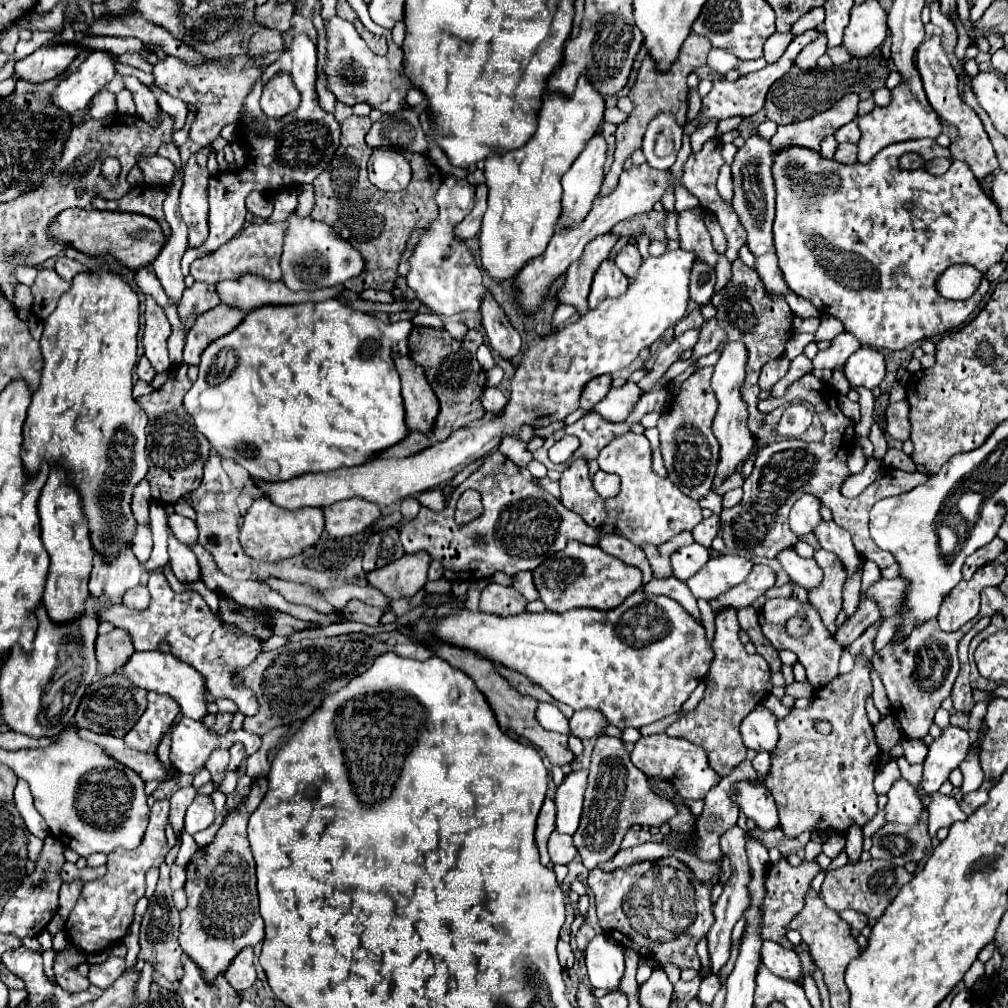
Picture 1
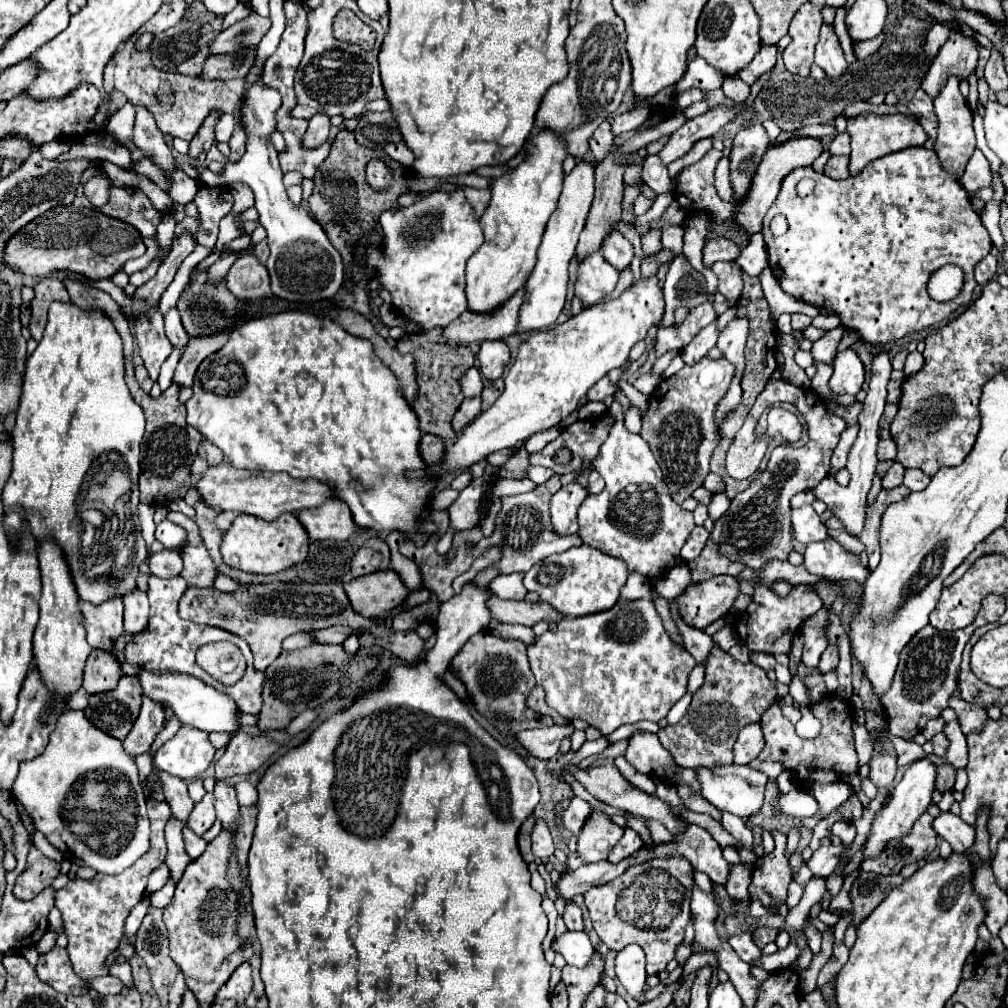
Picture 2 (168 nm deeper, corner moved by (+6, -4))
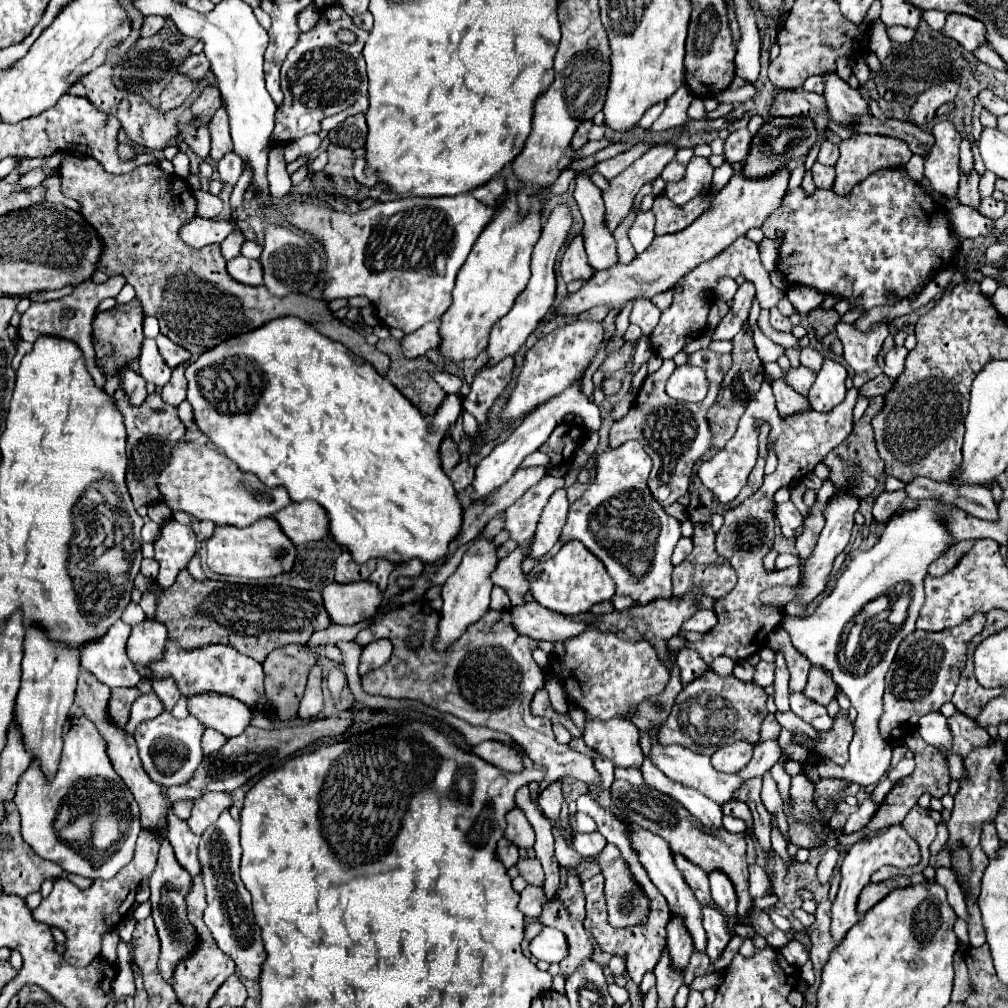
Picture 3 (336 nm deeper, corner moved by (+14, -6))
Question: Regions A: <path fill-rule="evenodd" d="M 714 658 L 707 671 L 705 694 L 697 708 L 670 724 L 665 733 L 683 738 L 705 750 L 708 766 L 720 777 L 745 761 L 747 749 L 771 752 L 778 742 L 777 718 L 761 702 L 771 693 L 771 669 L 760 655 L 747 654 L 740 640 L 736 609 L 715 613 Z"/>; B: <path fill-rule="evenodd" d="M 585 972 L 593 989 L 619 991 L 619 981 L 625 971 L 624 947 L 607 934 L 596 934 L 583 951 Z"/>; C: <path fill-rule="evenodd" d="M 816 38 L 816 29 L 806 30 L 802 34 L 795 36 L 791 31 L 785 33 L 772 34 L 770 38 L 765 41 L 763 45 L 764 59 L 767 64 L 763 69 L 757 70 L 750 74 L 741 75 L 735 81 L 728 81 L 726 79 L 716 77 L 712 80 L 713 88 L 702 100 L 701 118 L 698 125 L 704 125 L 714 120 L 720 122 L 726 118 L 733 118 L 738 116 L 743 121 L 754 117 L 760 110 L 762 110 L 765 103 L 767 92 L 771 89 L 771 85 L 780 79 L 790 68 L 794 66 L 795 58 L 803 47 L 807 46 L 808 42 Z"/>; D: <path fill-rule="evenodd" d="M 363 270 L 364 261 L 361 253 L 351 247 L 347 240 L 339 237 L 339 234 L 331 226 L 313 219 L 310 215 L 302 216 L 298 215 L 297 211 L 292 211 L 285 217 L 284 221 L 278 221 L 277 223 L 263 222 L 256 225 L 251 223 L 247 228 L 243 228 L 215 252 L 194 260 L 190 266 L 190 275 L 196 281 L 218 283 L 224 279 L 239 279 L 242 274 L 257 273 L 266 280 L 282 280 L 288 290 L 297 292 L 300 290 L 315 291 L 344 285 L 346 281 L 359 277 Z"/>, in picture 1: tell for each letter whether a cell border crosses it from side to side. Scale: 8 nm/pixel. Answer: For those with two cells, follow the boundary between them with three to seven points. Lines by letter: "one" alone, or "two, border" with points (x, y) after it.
A: two, border (760, 703), (739, 724), (740, 738), (748, 748)
B: one
C: two, border (794, 37), (786, 46), (784, 52), (775, 61), (767, 64)
D: two, border (284, 221), (282, 251), (279, 258), (282, 279)

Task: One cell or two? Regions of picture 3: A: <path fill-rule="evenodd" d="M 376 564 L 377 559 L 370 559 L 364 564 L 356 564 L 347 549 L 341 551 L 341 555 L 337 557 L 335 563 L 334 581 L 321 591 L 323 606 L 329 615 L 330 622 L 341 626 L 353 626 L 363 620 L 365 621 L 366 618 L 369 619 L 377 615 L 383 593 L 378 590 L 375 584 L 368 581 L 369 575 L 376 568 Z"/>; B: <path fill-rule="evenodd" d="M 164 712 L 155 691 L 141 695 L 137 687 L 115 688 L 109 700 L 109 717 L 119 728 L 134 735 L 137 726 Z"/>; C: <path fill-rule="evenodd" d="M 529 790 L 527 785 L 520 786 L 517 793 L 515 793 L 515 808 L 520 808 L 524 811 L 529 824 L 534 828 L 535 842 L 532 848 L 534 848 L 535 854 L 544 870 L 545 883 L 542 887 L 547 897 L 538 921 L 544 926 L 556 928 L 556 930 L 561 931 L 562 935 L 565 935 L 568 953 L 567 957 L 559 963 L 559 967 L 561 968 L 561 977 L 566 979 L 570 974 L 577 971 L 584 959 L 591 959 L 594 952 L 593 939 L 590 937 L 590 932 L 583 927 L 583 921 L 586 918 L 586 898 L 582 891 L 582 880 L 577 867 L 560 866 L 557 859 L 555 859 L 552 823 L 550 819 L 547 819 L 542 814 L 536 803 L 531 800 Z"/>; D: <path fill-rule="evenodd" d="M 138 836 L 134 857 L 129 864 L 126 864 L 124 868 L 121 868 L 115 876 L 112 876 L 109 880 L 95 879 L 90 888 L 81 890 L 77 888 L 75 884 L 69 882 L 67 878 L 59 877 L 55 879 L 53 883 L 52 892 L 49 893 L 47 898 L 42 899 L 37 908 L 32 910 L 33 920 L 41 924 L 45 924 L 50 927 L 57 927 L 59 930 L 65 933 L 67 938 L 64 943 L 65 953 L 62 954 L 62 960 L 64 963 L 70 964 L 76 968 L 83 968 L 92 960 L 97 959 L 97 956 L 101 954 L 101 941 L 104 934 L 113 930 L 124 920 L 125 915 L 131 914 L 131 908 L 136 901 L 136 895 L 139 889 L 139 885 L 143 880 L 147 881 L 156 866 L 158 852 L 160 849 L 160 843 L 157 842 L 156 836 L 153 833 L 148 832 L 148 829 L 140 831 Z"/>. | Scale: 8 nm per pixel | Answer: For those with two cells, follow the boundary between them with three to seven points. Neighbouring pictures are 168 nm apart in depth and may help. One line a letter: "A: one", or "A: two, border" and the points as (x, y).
A: two, border (334, 581), (340, 583), (367, 581)
B: two, border (142, 695), (131, 705), (124, 728)
C: two, border (560, 866), (558, 868), (559, 880), (557, 886), (551, 896), (547, 898)
D: one

